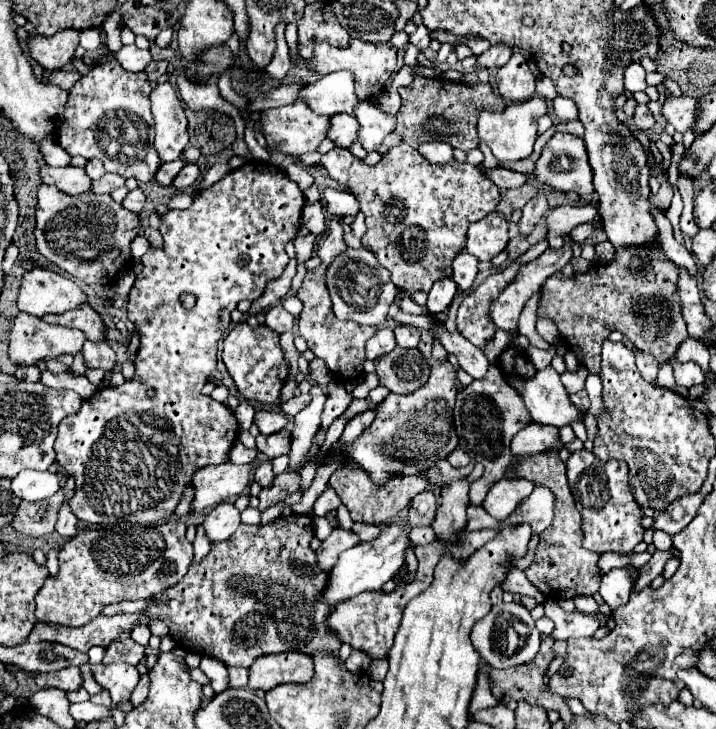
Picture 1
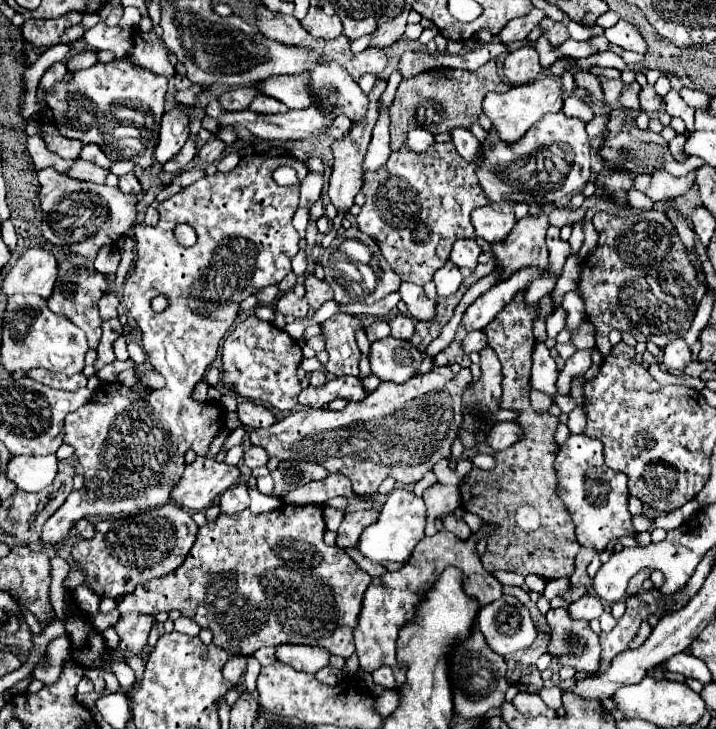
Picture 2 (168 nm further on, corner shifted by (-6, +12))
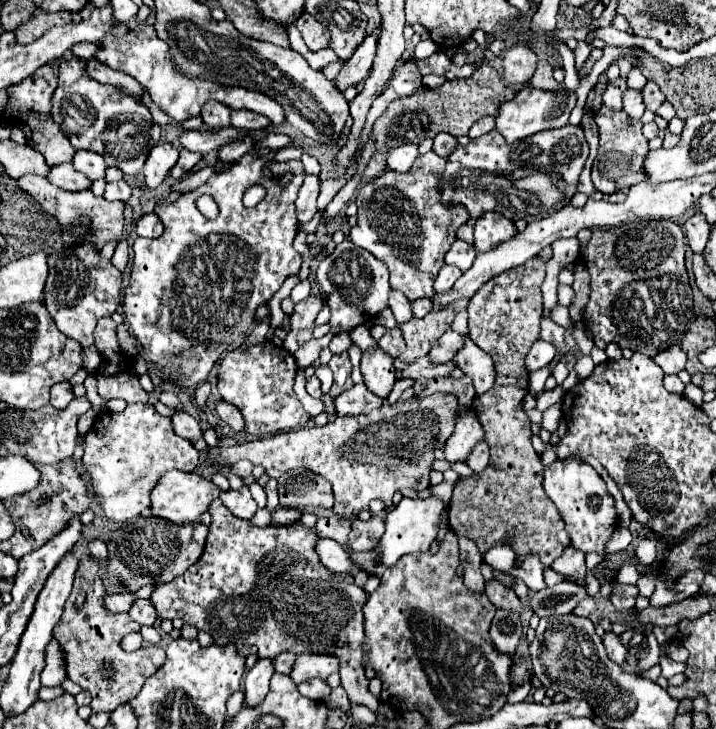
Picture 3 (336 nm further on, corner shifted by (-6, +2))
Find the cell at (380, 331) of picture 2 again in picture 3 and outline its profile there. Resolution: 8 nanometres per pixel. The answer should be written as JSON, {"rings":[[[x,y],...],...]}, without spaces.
{"rings":[[[360,324],[358,328],[352,328],[352,330],[350,330],[350,340],[352,340],[360,350],[366,350],[366,348],[370,348],[370,346],[376,344],[364,324]]]}

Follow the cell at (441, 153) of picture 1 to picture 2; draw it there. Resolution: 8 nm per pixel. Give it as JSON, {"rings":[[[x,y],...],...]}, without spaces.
{"rings":[[[414,128],[414,132],[410,132],[410,136],[404,144],[414,152],[426,152],[434,142],[436,140],[434,140],[432,132],[426,132],[424,128]]]}

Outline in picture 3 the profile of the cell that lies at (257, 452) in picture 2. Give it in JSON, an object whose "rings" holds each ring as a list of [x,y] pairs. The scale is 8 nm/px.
{"rings":[[[240,460],[240,462],[236,462],[234,466],[230,466],[230,472],[236,474],[238,478],[242,478],[242,480],[248,480],[248,478],[252,476],[252,468],[254,468],[252,462],[242,462],[242,460]]]}

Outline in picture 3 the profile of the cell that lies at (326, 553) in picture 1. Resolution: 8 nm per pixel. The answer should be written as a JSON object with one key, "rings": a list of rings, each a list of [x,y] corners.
{"rings":[[[372,516],[368,522],[354,520],[352,522],[352,532],[350,532],[350,546],[358,552],[362,550],[374,550],[384,534],[384,520],[382,516]]]}

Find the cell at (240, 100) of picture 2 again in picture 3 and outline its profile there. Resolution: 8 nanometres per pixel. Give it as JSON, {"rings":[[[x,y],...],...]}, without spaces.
{"rings":[[[212,100],[202,106],[200,118],[202,118],[204,126],[208,126],[208,130],[220,130],[230,124],[230,108]]]}

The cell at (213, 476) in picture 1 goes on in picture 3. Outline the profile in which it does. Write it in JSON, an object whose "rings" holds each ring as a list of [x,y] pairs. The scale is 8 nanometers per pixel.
{"rings":[[[170,470],[160,476],[160,480],[154,484],[152,494],[150,494],[150,514],[170,520],[174,524],[186,524],[186,522],[196,522],[210,506],[214,498],[218,498],[220,490],[206,478],[200,478],[192,472],[180,472],[180,470]]]}

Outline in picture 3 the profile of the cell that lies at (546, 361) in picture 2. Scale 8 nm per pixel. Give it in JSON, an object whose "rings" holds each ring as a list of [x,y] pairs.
{"rings":[[[536,340],[536,342],[532,344],[532,348],[530,348],[530,352],[526,354],[526,368],[528,368],[528,372],[540,370],[540,368],[546,366],[554,356],[556,356],[556,352],[554,352],[554,346],[552,346],[552,344],[548,344],[548,342],[544,342],[544,340]]]}

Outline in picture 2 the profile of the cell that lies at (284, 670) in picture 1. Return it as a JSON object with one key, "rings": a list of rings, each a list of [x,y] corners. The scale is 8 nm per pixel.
{"rings":[[[280,644],[276,646],[276,658],[282,664],[292,666],[294,670],[316,674],[324,666],[328,666],[330,652],[318,646],[302,646],[302,644]]]}

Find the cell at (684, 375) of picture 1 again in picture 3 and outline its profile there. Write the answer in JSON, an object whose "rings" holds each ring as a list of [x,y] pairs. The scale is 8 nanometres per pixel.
{"rings":[[[670,346],[656,354],[652,360],[664,370],[664,374],[678,374],[680,370],[684,370],[686,352],[680,346]]]}

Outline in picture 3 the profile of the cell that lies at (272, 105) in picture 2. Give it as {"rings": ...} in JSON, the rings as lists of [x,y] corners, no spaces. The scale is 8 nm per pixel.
{"rings":[[[234,110],[230,114],[230,126],[238,128],[238,130],[248,130],[248,132],[254,132],[254,130],[262,130],[270,124],[270,120],[262,114],[256,114],[256,112],[246,112],[246,110]]]}

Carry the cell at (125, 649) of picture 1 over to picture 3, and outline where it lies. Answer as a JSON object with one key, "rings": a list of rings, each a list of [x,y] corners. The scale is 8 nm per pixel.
{"rings":[[[134,598],[132,606],[130,606],[130,616],[132,616],[132,620],[136,620],[142,626],[154,626],[154,622],[156,622],[156,610],[150,600]]]}

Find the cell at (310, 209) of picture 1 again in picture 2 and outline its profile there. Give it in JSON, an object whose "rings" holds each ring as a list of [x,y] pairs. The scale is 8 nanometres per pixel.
{"rings":[[[308,172],[308,176],[300,182],[300,206],[310,208],[316,200],[320,200],[322,186],[324,186],[322,174]]]}

